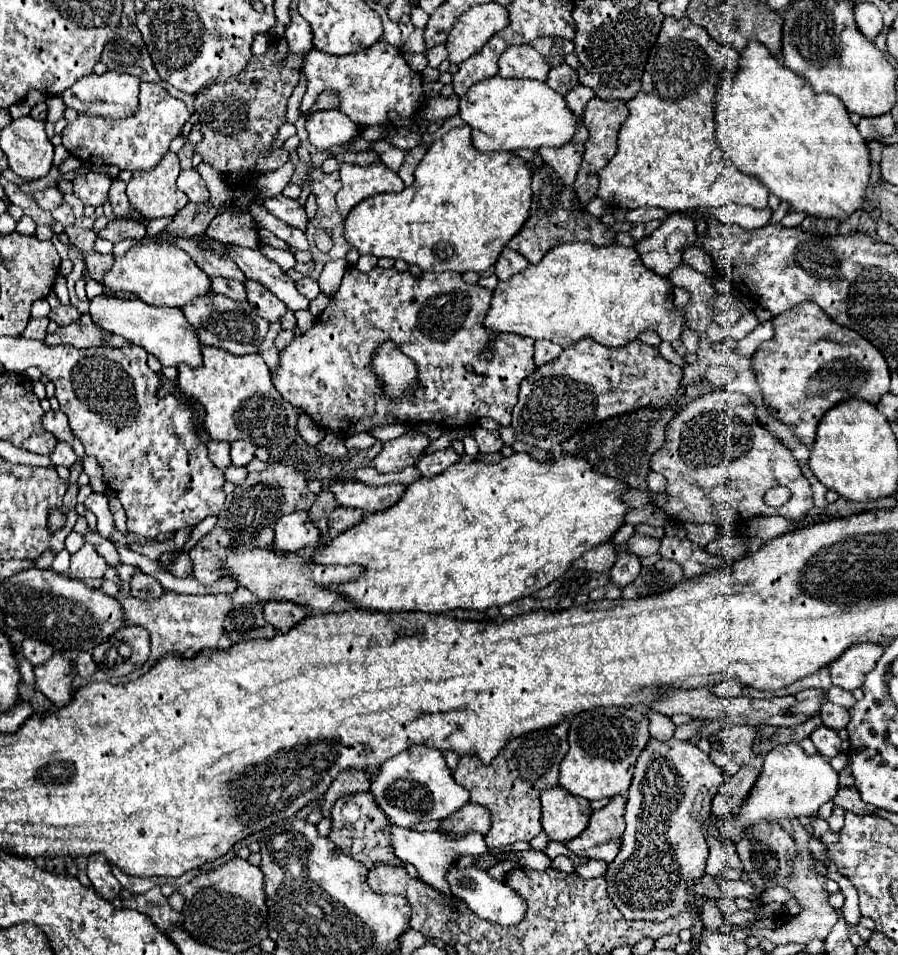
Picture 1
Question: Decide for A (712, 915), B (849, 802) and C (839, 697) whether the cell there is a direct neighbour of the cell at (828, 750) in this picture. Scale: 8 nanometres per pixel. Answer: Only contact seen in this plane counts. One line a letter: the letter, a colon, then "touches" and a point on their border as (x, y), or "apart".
A: apart
B: apart
C: apart

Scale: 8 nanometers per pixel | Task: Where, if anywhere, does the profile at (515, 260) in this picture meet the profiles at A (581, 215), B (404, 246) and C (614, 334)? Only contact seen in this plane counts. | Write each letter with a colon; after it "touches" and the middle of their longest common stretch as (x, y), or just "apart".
A: touches (523, 256)
B: touches (498, 255)
C: touches (516, 274)

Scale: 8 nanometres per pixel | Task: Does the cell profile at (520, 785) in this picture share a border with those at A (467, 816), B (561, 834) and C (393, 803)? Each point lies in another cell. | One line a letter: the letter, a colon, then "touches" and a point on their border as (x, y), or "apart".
A: touches (487, 810)
B: touches (540, 805)
C: touches (461, 785)

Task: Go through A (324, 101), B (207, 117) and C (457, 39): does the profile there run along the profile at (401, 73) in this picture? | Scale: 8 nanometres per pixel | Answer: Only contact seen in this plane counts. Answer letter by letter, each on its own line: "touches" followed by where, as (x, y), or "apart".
A: touches (325, 90)
B: touches (302, 65)
C: apart

